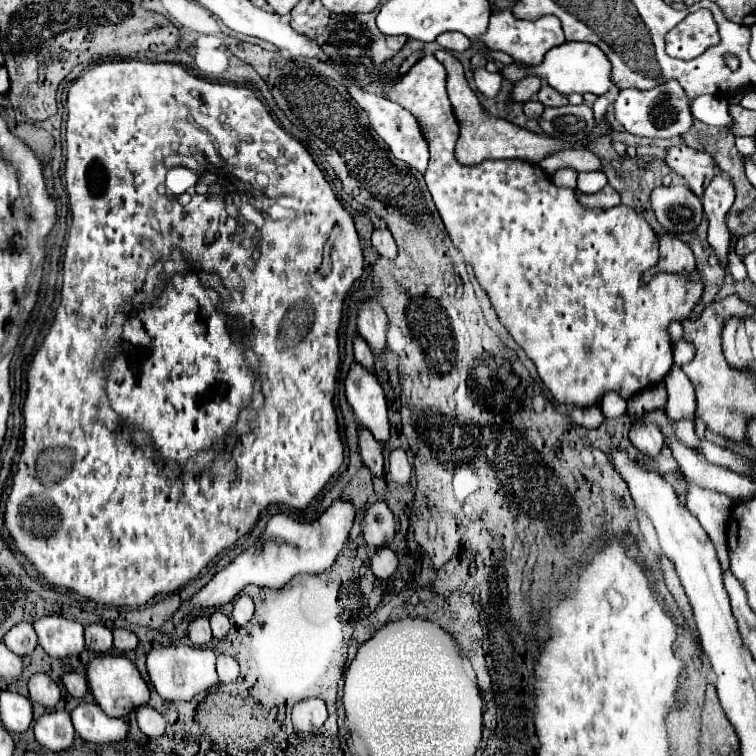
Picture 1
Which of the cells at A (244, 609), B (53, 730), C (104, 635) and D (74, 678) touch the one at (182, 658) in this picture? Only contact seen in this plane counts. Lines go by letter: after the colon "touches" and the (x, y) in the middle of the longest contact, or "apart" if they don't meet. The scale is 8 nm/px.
A: apart
B: apart
C: apart
D: apart

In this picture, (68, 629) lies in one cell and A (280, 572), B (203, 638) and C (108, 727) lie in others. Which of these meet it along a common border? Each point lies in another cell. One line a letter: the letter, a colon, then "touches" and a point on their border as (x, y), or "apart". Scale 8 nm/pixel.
A: apart
B: apart
C: apart

